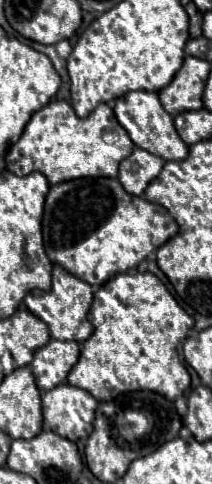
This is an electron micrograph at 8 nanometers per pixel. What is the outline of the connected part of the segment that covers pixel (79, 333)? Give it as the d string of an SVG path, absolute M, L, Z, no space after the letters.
M54 266L52 270L52 290L42 292L34 290L24 298L26 308L44 320L50 328L50 336L56 340L74 340L74 342L84 342L92 334L92 324L88 322L88 310L92 304L92 286L72 274L68 274L64 268Z

